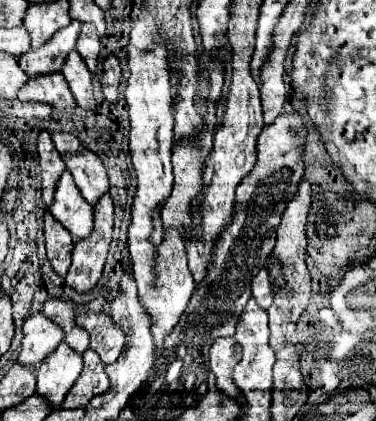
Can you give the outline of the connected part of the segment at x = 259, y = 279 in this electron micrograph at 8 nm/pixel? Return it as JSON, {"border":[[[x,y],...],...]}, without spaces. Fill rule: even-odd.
{"border":[[[260,271],[254,279],[252,279],[252,297],[256,299],[256,303],[262,309],[268,309],[272,305],[272,285],[268,279],[268,271]]]}

